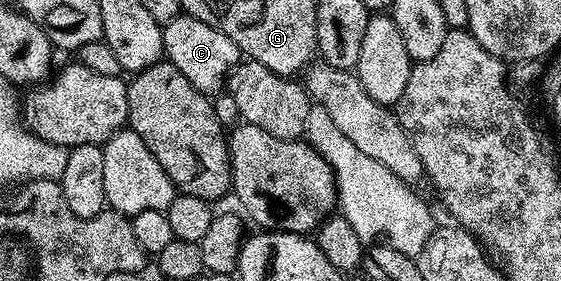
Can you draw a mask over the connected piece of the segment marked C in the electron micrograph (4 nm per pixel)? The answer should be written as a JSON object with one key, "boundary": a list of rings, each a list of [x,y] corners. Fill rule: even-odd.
{"boundary":[[[176,16],[171,23],[164,25],[163,46],[165,56],[179,66],[179,71],[187,77],[187,82],[195,86],[195,90],[206,94],[217,94],[226,87],[229,72],[242,59],[242,52],[215,26],[207,26],[207,22],[199,22],[194,16]]]}

